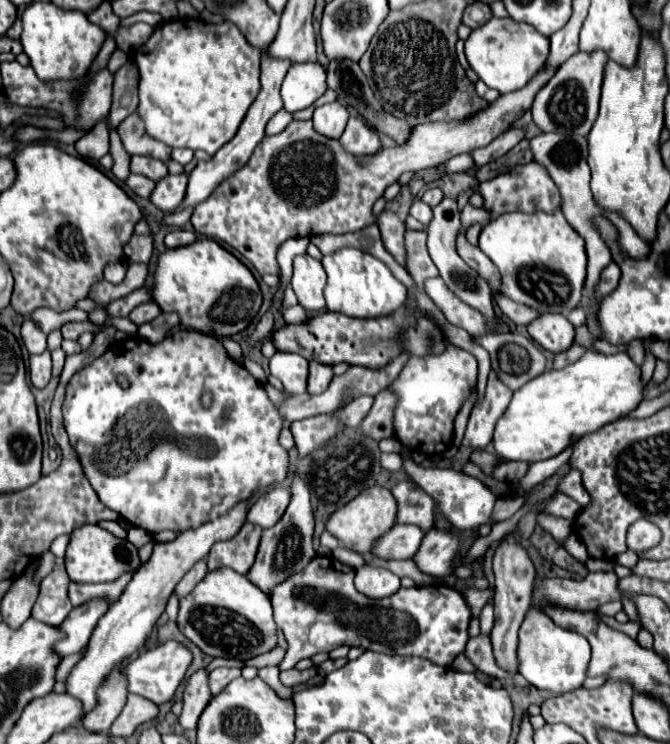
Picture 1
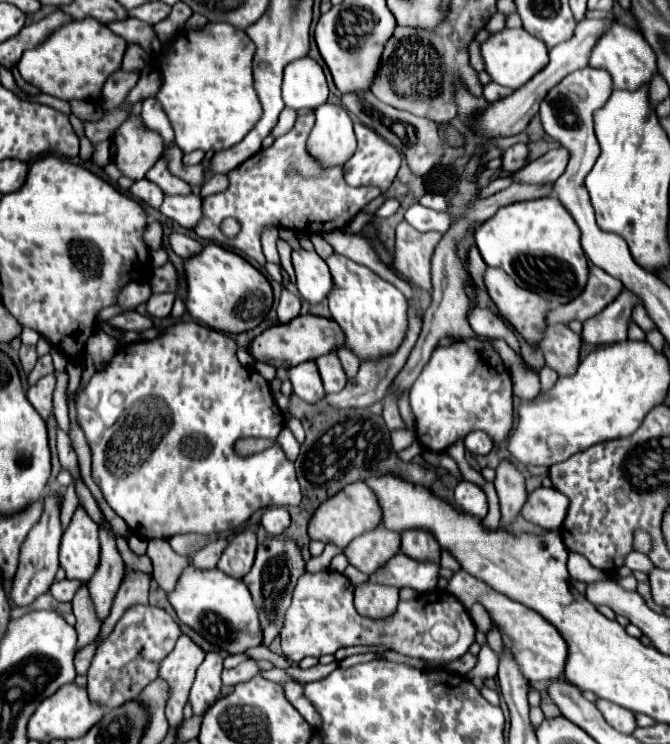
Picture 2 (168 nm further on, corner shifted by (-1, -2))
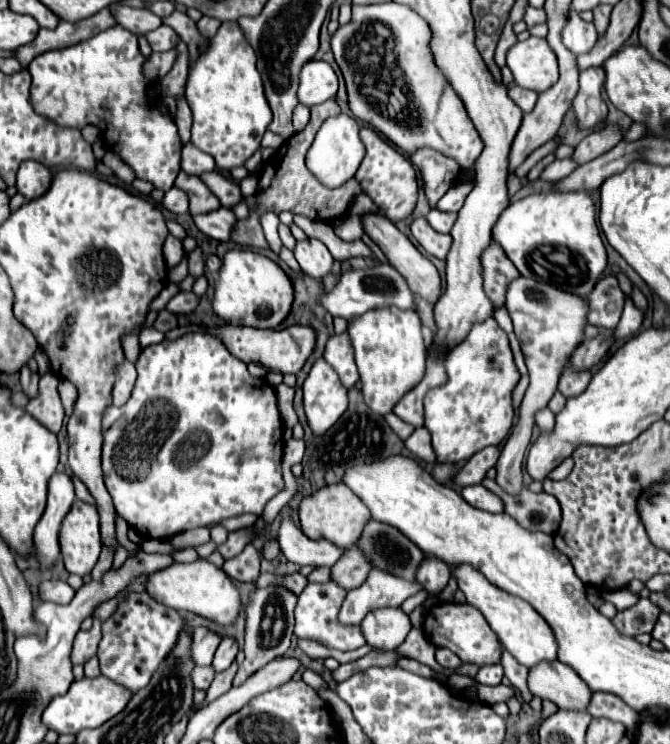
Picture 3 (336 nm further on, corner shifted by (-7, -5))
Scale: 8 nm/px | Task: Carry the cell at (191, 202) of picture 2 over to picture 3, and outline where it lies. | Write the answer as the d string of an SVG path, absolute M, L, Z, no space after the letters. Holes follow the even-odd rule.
M222 207L214 213L208 213L208 215L202 215L202 217L194 217L194 223L196 227L206 233L208 237L212 239L218 239L218 241L230 241L230 233L234 229L234 223L236 223L236 215Z

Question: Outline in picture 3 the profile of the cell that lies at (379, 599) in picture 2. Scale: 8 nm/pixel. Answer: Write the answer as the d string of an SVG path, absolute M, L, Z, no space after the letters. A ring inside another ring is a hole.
M392 607L370 611L364 617L360 629L370 647L376 651L392 651L404 643L412 625L402 609Z

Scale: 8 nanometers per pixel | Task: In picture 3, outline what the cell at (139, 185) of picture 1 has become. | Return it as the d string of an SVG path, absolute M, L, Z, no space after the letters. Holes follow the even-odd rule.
M172 187L170 191L166 191L164 195L164 207L172 213L188 213L188 195L178 189L178 187Z

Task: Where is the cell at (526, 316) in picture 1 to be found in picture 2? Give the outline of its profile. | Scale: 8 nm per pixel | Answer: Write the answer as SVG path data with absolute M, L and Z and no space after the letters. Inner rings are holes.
M590 266L586 288L578 298L572 302L558 306L546 314L548 324L568 324L570 320L584 322L586 318L598 314L602 308L606 308L622 290L622 282L600 270L598 266Z

